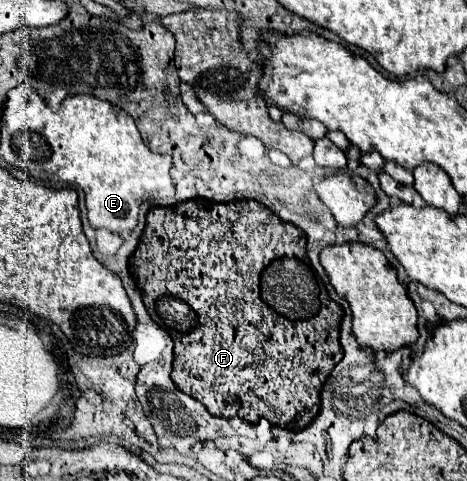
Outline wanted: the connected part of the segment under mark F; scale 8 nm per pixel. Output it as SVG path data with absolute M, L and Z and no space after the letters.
M196 198L196 200L176 204L176 206L166 206L166 208L158 206L158 208L152 208L148 212L142 240L140 240L136 252L130 258L130 274L132 274L132 278L136 280L136 284L142 292L142 300L146 304L148 314L152 316L154 322L164 326L174 340L172 380L182 392L186 392L188 396L202 402L208 408L208 412L214 414L214 416L222 416L222 418L238 416L238 418L242 418L244 422L250 422L250 424L256 424L260 418L266 418L274 426L280 426L280 428L286 428L286 430L302 430L308 424L312 424L314 418L320 414L320 408L322 408L320 390L322 390L328 374L332 372L332 368L342 360L342 348L340 348L340 342L338 342L340 332L338 330L340 330L340 322L344 318L344 312L338 310L334 314L334 312L328 312L328 308L320 306L320 312L314 318L288 320L288 318L276 314L272 308L268 308L260 298L260 274L276 258L308 258L306 256L306 234L300 228L296 228L294 224L282 222L264 204L254 202L254 200L216 204L216 202L210 202L210 200Z

